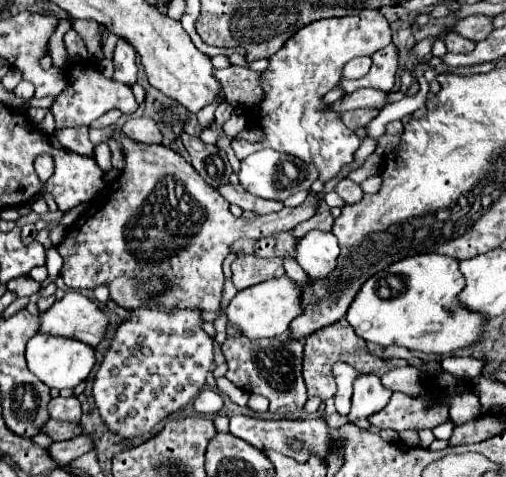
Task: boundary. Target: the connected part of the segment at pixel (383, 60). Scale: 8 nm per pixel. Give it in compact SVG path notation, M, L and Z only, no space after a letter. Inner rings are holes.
M389 44L381 50L377 50L373 56L373 66L367 76L359 80L347 80L343 78L339 86L345 90L345 94L351 94L357 88L377 88L381 92L391 92L395 84L395 74L397 74L397 46Z

